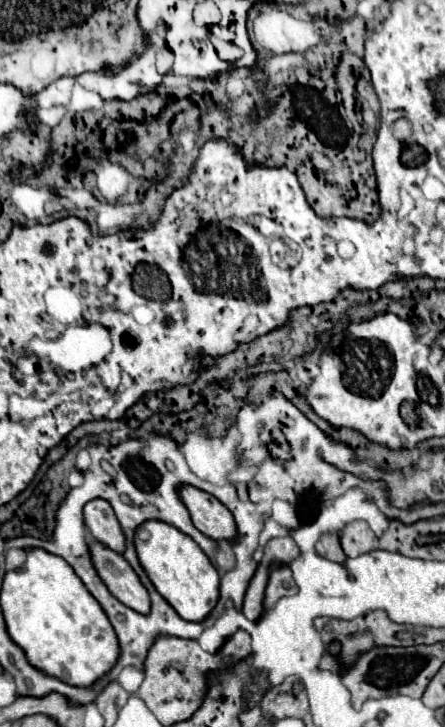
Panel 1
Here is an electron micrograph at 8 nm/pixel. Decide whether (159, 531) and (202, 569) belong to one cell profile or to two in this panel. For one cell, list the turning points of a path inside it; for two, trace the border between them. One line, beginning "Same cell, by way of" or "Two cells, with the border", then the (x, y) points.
Same cell, by way of (178, 557)

